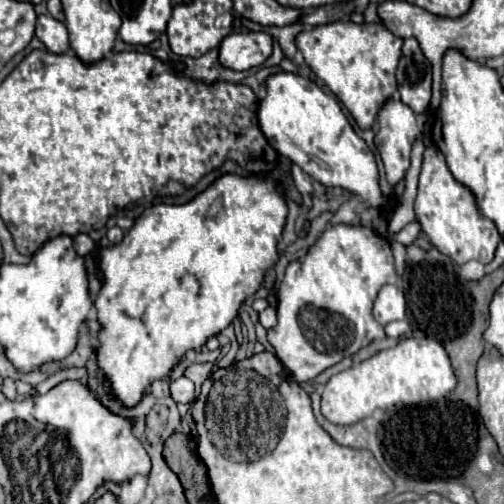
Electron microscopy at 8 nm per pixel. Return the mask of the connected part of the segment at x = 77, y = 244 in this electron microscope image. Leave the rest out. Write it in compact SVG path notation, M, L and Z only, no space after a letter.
M86 233L76 235L72 241L74 241L74 249L76 249L76 253L78 253L80 257L88 255L88 253L94 249L94 239L92 239L90 235L86 235Z

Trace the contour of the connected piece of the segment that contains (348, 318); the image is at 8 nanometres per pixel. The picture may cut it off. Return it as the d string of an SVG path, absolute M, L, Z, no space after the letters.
M330 225L304 257L288 265L278 287L278 325L268 329L268 341L274 347L280 363L288 367L298 383L312 381L324 369L340 363L344 357L352 357L358 349L366 347L374 339L384 337L384 327L372 317L372 303L380 287L386 283L398 283L390 243L368 227Z

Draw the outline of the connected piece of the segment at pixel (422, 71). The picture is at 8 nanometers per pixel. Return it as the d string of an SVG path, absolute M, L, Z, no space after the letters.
M420 51L412 57L402 57L396 71L396 81L402 103L416 115L426 113L432 97L432 67Z

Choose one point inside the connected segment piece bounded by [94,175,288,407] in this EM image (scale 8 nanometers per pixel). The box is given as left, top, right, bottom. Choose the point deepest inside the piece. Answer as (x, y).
(184, 270)

